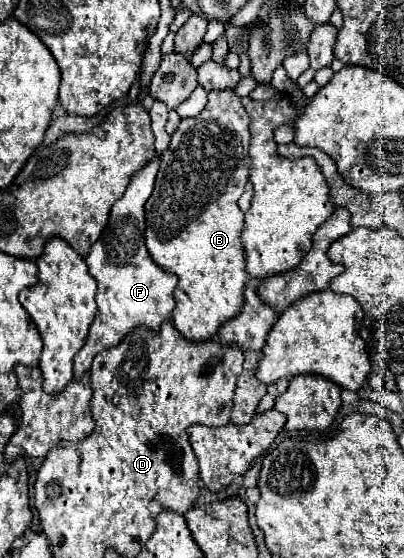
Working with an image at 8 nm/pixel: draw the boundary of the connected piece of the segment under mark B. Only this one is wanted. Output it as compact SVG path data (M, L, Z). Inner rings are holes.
M223 90L223 92L209 92L209 102L207 106L203 108L203 112L195 118L187 118L187 120L181 120L177 132L171 136L171 148L161 156L161 164L159 164L159 172L157 172L157 178L155 178L155 188L153 188L153 194L151 198L147 200L145 204L145 246L149 250L149 256L153 258L153 262L157 266L161 266L163 270L175 274L179 278L177 282L177 288L175 288L175 312L173 312L173 326L177 328L177 332L185 338L185 340L191 340L191 342L197 342L197 340L211 340L217 330L233 320L235 316L239 316L239 308L243 308L243 290L245 290L245 282L247 282L247 274L245 274L245 260L243 260L243 244L241 244L241 228L243 228L243 212L239 210L237 206L237 200L239 196L243 194L245 190L245 184L249 180L249 170L247 170L247 150L249 150L249 140L251 140L251 134L249 134L249 114L245 112L245 108L241 106L241 100L235 96L233 90Z

